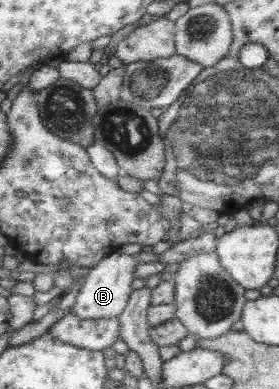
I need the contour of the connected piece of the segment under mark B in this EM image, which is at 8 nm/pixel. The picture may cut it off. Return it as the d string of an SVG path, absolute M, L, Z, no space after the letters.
M114 252L104 258L85 277L84 285L79 289L77 300L72 307L72 313L88 320L100 320L112 317L119 317L129 304L132 288L136 280L136 268L140 265L140 260L132 254L124 252Z

